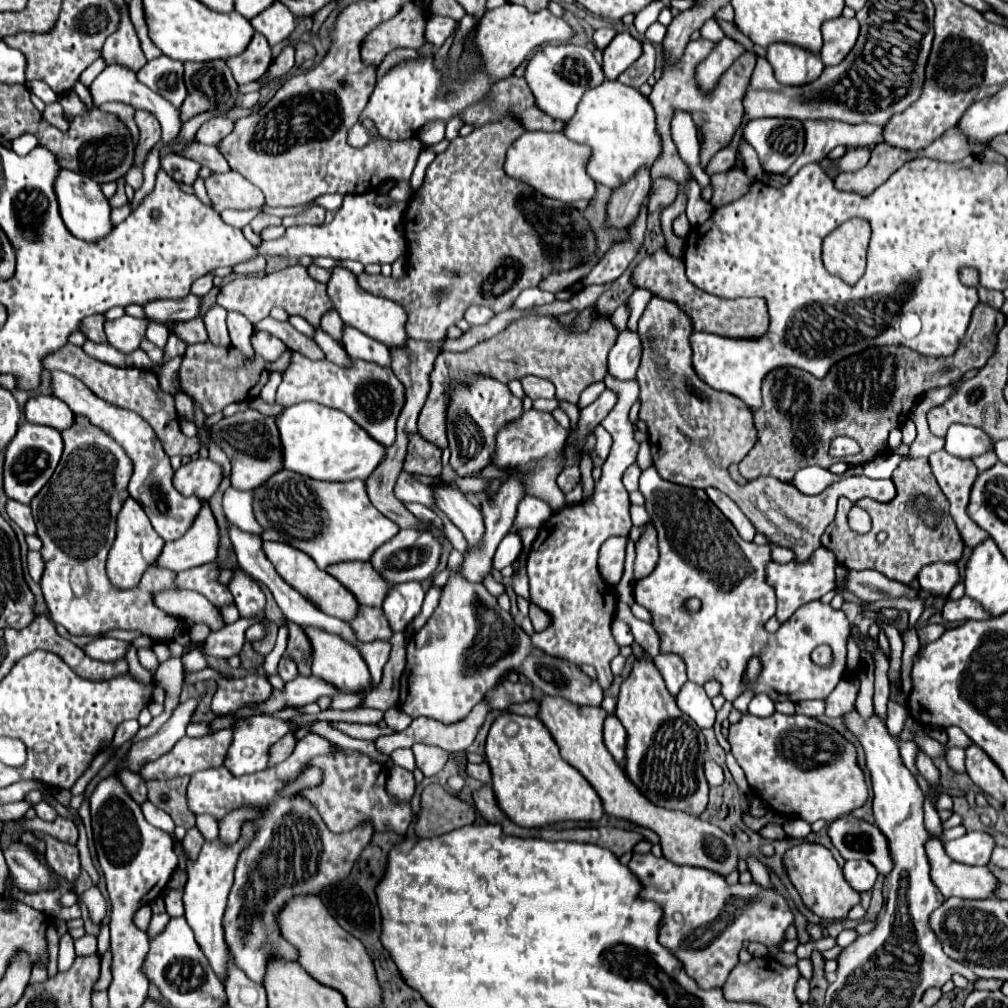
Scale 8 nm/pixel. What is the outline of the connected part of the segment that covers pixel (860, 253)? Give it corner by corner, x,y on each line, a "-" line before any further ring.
851,219
839,225
823,239
823,263
831,275
853,285
865,273
865,253
869,243
869,223

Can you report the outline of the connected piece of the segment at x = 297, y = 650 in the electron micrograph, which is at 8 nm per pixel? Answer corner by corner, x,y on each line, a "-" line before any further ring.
289,623
289,647
285,657
293,659
299,667
299,675
311,675
311,661
313,661
313,647
305,633
305,629
297,623

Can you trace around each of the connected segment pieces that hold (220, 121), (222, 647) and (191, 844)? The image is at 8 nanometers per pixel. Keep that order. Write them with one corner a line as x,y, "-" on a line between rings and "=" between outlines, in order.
213,117
205,121
197,131
197,141
205,145
219,145
233,131
233,121
229,117
=
265,612
260,613
257,619
239,619
231,625
225,625
223,629
219,631
213,631
201,645
201,653
203,655
211,655
211,657
217,657
217,659
229,659
229,657
235,657
241,653
241,647
245,643
245,629
251,625
251,623
257,623
265,617
=
191,827
191,829
187,831
187,835
183,837
185,851
187,851
191,857
195,857
195,855
201,851
203,843
205,843
205,839
203,839
203,835
201,835
201,831
199,831
197,827

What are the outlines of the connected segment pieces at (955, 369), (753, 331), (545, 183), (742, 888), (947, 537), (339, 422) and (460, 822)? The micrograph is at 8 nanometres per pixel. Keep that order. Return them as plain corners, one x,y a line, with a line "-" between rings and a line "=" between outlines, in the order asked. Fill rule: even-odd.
979,303
973,309
973,317
969,323
969,329
953,357
925,357
919,353
913,353
905,347
873,347
865,349
853,357
847,357
845,361
839,361
825,381
817,381
811,373
805,373
803,369
775,369
765,377
763,381
763,405
755,411
755,425
757,425
757,443
745,455
745,459
739,463
739,471
745,479
757,479
761,475
777,477
779,481
791,483
793,475
807,467
807,465
819,465
819,467
831,467
835,459
829,455
829,445
835,437
845,435
855,439
863,451
861,455
845,457
851,465
863,465
867,461
873,461
875,457
883,455
889,449
889,433
893,429
899,429
913,409
915,401
921,399
921,395
933,387
945,387
963,377
969,369
981,369
989,357
995,353
997,347
997,335
1005,325
1005,315
985,303
=
659,249
651,257
645,257
635,267
633,281
637,283
637,287
649,289
657,297
677,301
677,305
681,305
681,309
685,309
685,313
693,317
695,331
717,333
717,335
727,335
727,337
759,337
769,327
769,313
767,313
765,299
761,297
723,299
717,295
709,295
691,285
691,281
685,277
683,261
667,255
665,249
=
525,131
509,149
505,161
505,173
519,181
525,181
539,193
565,203
591,199
595,195
595,181
587,173
587,161
591,151
587,145
573,143
565,133
=
633,853
629,867
643,883
643,897
653,899
663,907
665,921
661,925
661,945
669,947
673,953
677,953
677,957
681,957
689,977
693,977
699,987
725,983
729,971
737,965
737,953
743,947
743,941
763,943
773,951
773,955
781,953
785,931
789,925
793,925
795,917
785,897
775,887
763,887
755,881
747,885
729,885
725,875
701,867
675,865
665,857
655,857
653,853
-
727,905
735,905
731,923
717,929
=
903,459
893,471
891,479
897,487
897,497
893,501
879,503
867,497
859,501
859,507
863,507
873,519
873,527
865,535
859,535
849,527
847,513
853,507
853,503
846,497
840,497
837,503
837,517
823,535
823,547
833,551
837,563
845,569
875,569
885,577
909,585
929,563
957,563
963,555
965,545
953,519
949,517
949,501
937,485
927,459
-
879,531
885,531
889,535
885,543
877,543
875,535
=
303,401
285,409
277,417
281,429
281,443
285,449
285,469
321,481
365,481
377,465
387,457
385,445
375,441
363,427
359,427
347,413
325,407
315,401
=
439,783
427,785
421,799
421,813
415,827
419,837
443,835
475,821
475,809
447,793

